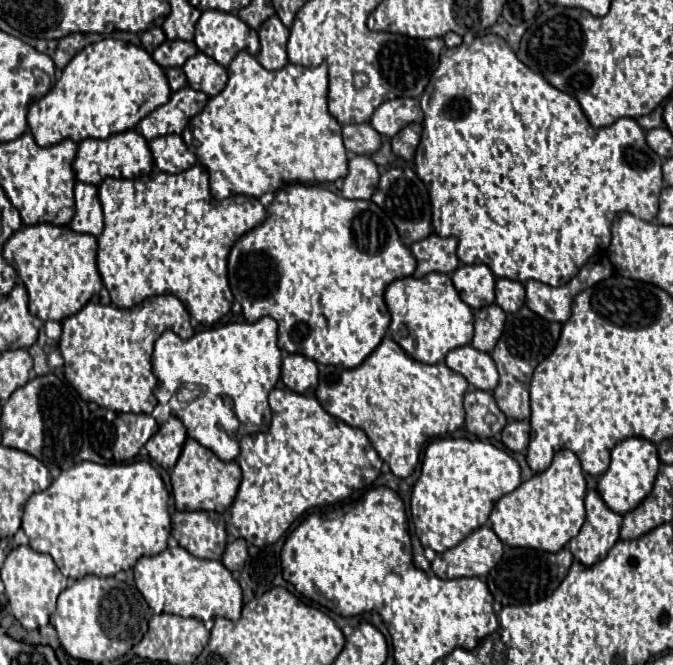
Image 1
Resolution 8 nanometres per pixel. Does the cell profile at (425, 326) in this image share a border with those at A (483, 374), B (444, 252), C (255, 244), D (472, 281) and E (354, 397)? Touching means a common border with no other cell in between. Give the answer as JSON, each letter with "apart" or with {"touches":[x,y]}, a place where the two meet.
{"A":{"touches":[455,348]},"B":{"touches":[429,273]},"C":{"touches":[385,302]},"D":{"touches":[459,294]},"E":{"touches":[410,355]}}

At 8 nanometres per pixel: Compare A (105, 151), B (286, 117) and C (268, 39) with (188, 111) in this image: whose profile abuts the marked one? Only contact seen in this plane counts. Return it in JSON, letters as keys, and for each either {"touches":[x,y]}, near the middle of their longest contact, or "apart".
{"A":{"touches":[142,135]},"B":{"touches":[195,115]},"C":"apart"}

